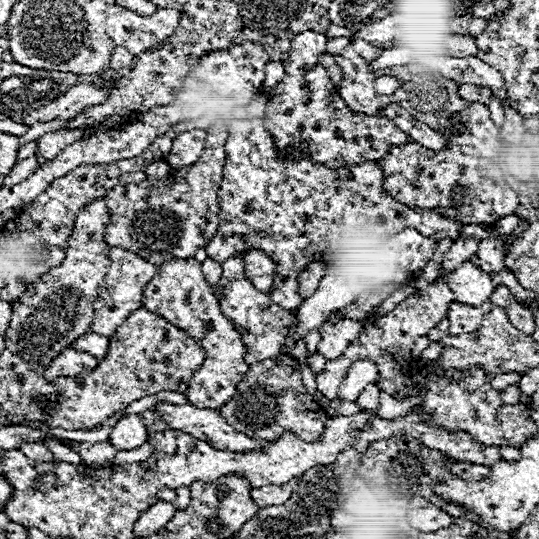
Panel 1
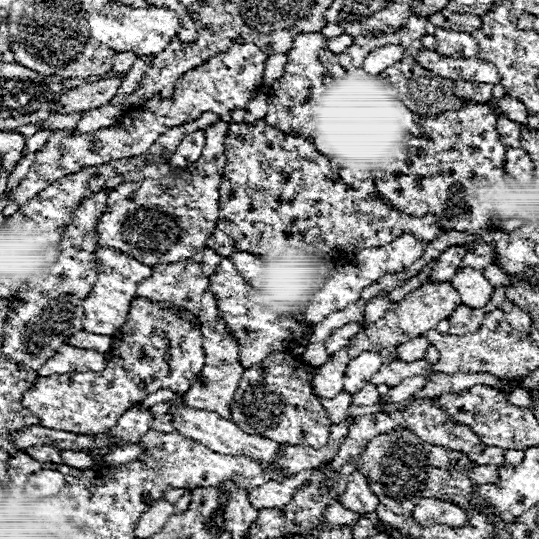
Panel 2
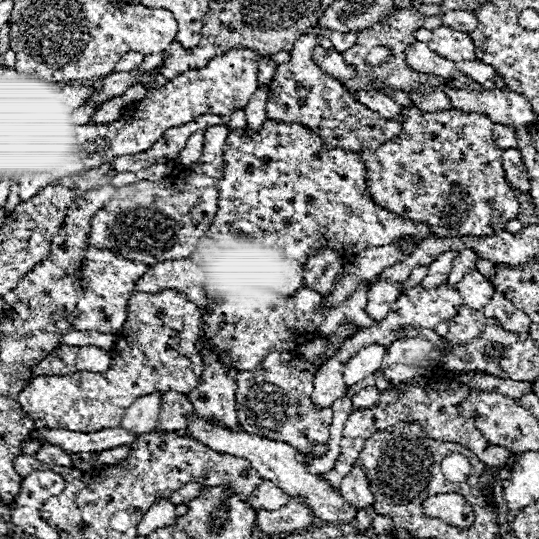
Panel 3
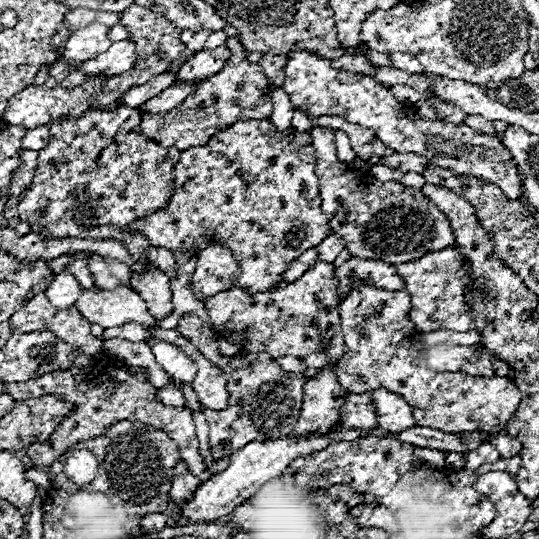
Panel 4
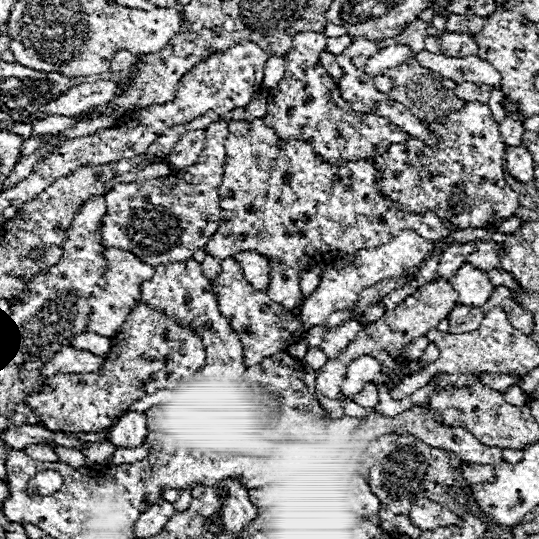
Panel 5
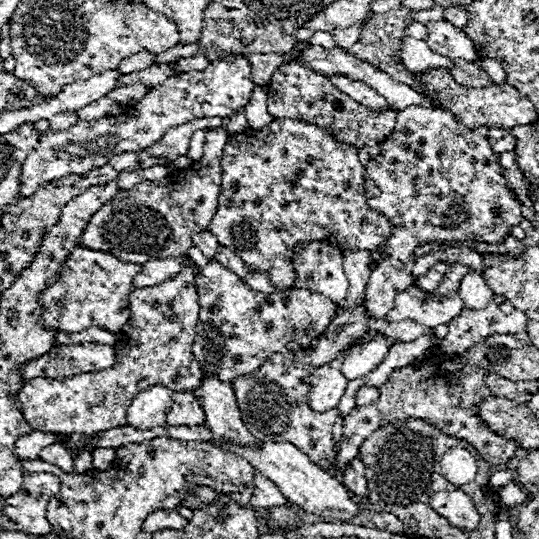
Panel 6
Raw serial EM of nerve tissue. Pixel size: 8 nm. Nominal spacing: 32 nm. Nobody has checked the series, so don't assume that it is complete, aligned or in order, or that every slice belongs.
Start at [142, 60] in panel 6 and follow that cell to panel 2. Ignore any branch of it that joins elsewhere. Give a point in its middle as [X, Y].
[123, 63]

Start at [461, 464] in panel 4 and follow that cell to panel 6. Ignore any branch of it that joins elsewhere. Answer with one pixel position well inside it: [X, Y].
[83, 464]

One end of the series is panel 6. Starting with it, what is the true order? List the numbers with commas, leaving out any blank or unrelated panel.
6, 4, 3, 2, 5, 1

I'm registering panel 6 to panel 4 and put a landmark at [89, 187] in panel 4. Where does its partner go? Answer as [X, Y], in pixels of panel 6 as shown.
[449, 187]

